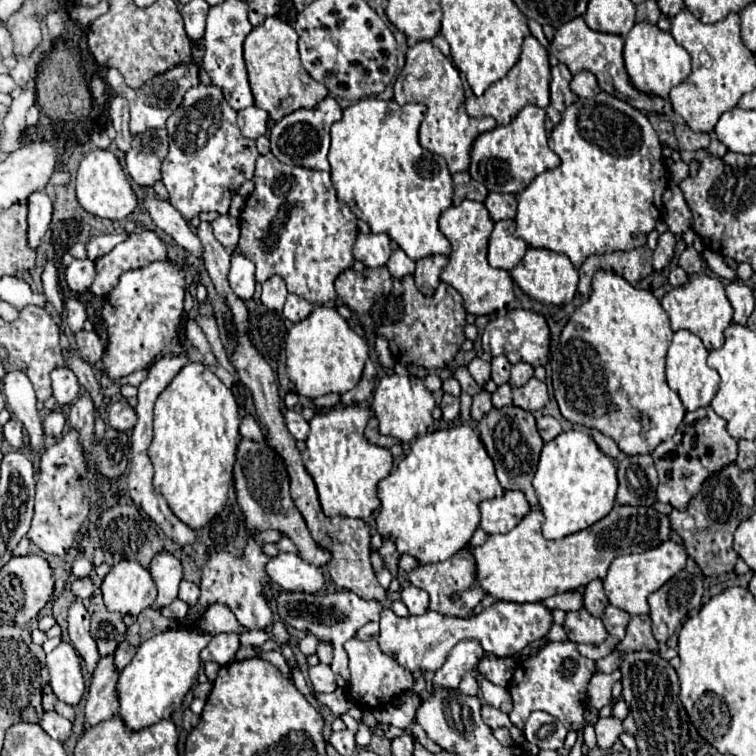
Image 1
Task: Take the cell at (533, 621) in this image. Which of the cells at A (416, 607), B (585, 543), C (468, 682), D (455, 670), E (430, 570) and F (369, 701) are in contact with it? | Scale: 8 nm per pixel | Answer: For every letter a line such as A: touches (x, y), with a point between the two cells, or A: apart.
A: touches (418, 614)
B: touches (519, 602)
C: apart
D: touches (456, 645)
E: touches (449, 615)
F: touches (393, 655)

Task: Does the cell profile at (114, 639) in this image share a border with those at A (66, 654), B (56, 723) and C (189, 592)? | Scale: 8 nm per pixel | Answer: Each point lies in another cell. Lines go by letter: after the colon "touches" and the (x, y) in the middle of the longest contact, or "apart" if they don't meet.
A: apart
B: apart
C: apart

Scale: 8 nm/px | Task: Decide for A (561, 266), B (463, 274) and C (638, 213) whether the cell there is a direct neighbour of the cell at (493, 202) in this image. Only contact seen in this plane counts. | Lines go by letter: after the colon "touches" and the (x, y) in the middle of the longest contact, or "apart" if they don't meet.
A: apart
B: touches (488, 212)
C: touches (517, 206)

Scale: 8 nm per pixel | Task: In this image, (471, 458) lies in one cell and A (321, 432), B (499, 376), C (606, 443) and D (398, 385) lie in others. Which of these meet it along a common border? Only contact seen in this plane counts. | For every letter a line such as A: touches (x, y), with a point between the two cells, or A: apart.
A: touches (380, 481)
B: apart
C: apart
D: touches (419, 435)

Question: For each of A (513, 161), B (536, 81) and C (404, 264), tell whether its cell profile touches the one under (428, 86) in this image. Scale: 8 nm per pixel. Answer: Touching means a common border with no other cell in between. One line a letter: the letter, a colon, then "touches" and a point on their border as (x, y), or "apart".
A: touches (474, 141)
B: touches (479, 116)
C: apart

